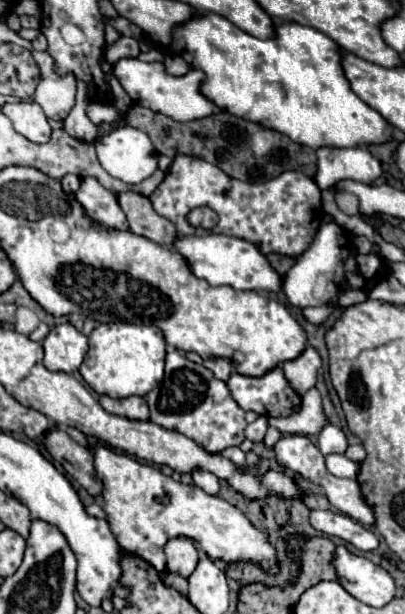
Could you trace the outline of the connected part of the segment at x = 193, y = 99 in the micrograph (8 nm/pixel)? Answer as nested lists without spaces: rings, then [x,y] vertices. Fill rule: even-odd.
[[[121,59],[115,65],[115,75],[123,85],[123,89],[129,93],[129,97],[133,99],[133,103],[147,107],[151,111],[163,113],[175,121],[193,121],[221,111],[215,103],[211,103],[201,93],[201,83],[205,79],[205,73],[201,69],[189,67],[185,75],[177,77],[177,75],[169,75],[163,63],[143,63],[139,59]]]

